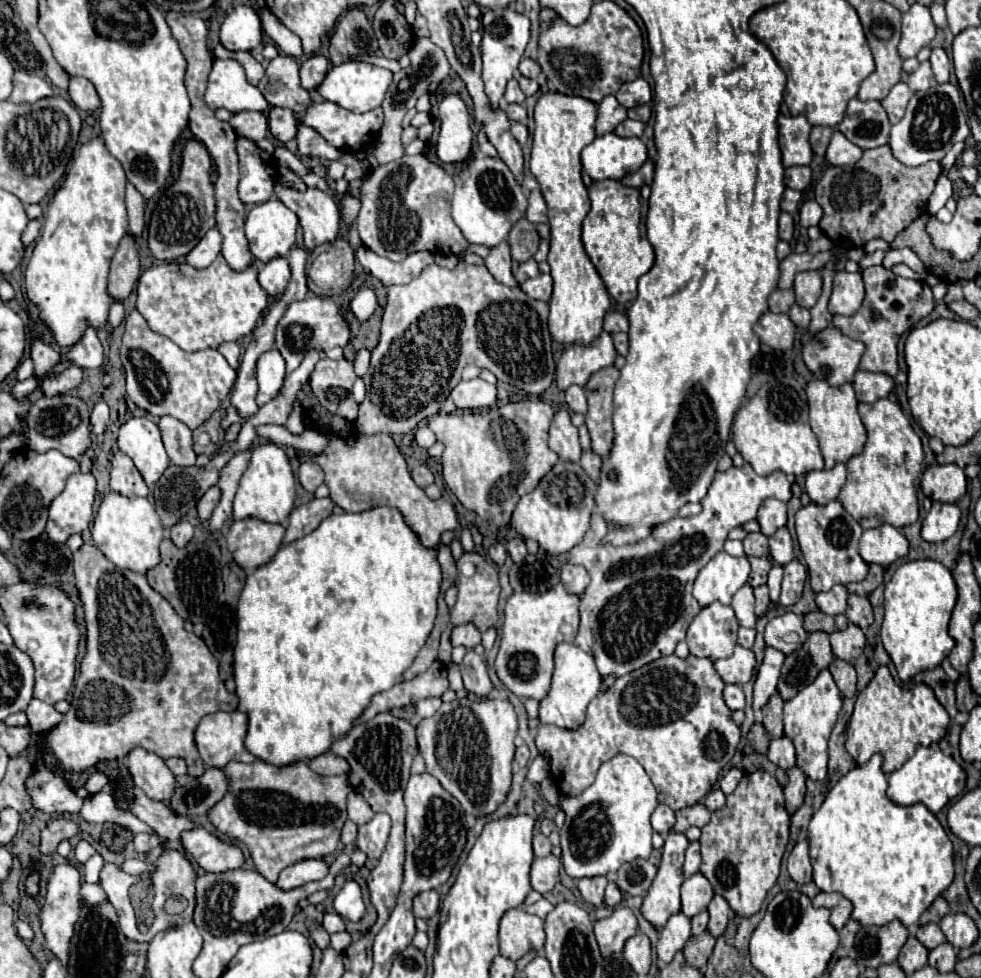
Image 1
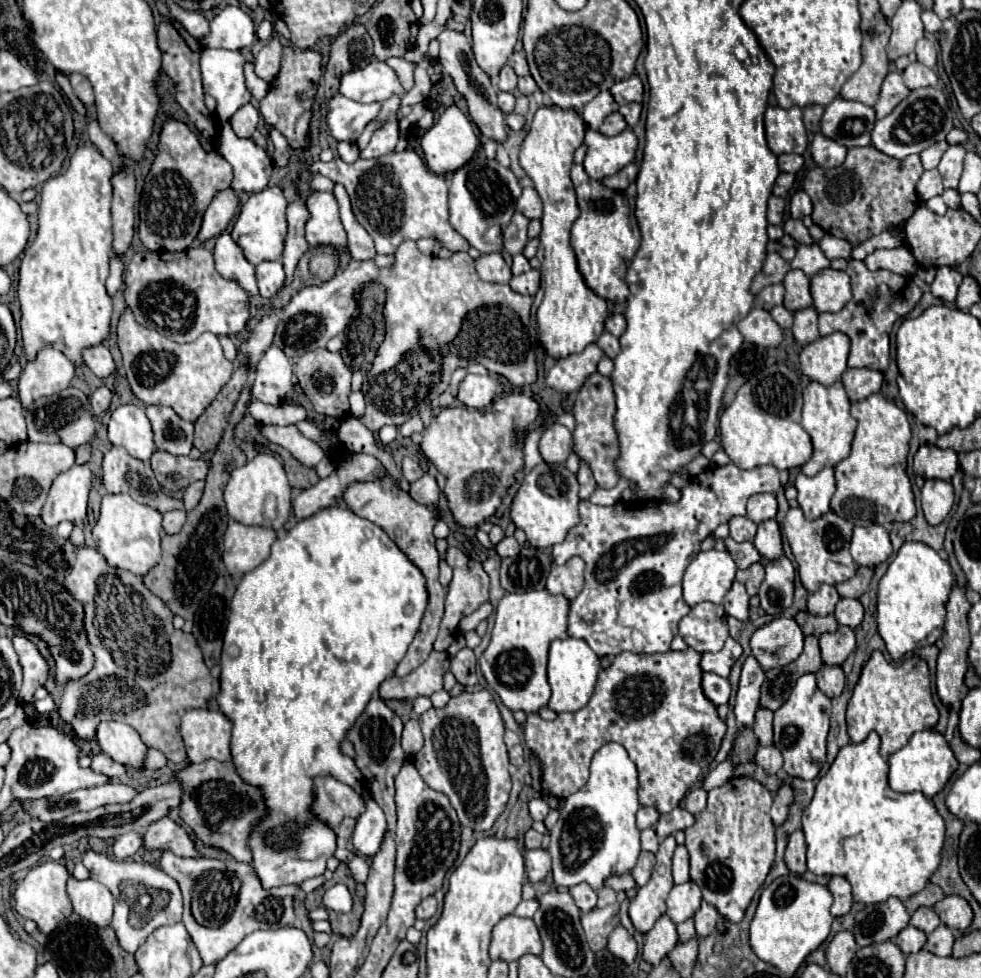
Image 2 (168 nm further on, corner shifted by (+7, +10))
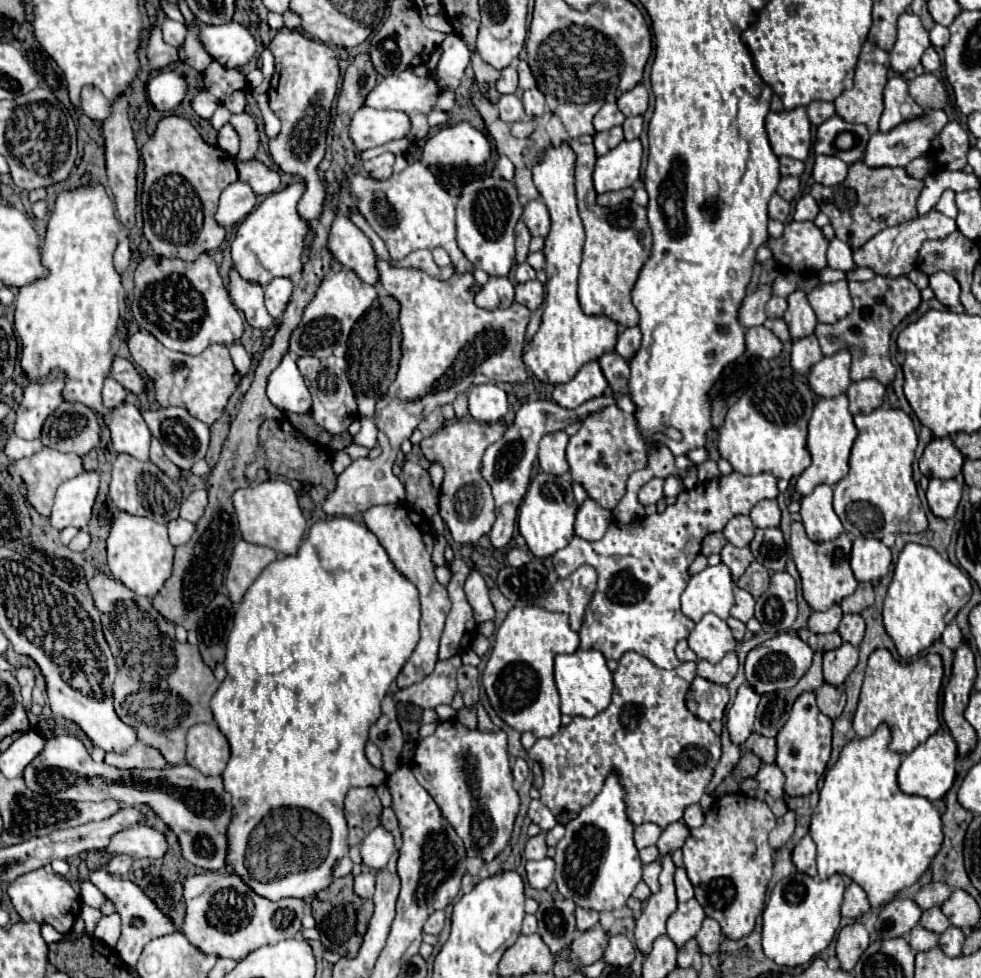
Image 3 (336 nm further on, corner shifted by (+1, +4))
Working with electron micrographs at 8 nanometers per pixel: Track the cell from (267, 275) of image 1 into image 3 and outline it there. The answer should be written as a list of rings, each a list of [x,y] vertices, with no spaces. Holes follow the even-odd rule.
[[[273,278],[265,286],[265,306],[273,318],[281,318],[291,298],[293,282],[289,278]]]

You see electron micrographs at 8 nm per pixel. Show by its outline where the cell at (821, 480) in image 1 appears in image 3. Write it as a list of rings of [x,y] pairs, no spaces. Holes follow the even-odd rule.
[[[819,484],[809,496],[801,498],[801,518],[807,536],[815,542],[833,540],[843,532],[843,524],[833,510],[833,488]]]

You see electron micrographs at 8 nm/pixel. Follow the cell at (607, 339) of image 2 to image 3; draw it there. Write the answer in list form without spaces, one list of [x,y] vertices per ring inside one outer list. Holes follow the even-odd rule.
[[[607,352],[599,358],[601,370],[609,382],[611,388],[625,392],[627,380],[629,380],[629,364],[625,358],[621,358],[621,354],[617,352]]]

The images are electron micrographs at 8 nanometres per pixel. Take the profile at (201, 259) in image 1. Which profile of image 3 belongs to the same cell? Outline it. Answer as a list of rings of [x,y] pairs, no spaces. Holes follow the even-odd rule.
[[[237,180],[235,184],[231,184],[223,190],[215,220],[219,226],[231,228],[239,220],[243,220],[255,208],[255,204],[257,204],[257,196],[251,190],[251,186]]]

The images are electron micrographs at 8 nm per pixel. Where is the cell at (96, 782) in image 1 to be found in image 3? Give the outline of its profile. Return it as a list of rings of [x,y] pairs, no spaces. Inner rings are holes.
[[[137,742],[135,746],[131,746],[123,756],[117,754],[105,754],[105,762],[109,766],[117,766],[123,770],[131,770],[131,768],[165,768],[167,762],[163,762],[163,756],[159,754],[159,750],[145,746],[141,742]]]

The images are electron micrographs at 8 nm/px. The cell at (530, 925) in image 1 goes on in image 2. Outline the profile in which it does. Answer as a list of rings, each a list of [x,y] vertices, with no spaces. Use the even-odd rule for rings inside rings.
[[[507,916],[493,928],[491,940],[491,960],[505,960],[513,962],[525,954],[539,956],[543,950],[537,926],[531,918]]]

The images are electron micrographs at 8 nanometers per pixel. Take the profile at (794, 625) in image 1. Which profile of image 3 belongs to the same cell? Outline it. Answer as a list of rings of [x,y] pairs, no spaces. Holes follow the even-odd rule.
[[[783,632],[771,640],[765,640],[761,646],[753,648],[747,654],[747,662],[745,662],[747,684],[751,684],[759,694],[793,688],[811,666],[811,660],[813,660],[813,650],[805,646],[805,642],[801,642],[801,638],[797,638],[795,632]]]

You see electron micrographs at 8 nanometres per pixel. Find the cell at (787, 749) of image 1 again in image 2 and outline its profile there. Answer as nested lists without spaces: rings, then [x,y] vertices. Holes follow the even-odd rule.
[[[759,746],[757,754],[755,754],[755,764],[761,766],[767,774],[777,774],[783,766],[783,758],[775,746],[767,746],[767,748]]]

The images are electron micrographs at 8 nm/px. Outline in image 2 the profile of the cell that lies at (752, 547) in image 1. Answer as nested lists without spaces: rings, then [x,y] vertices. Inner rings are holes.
[[[733,516],[733,518],[729,520],[729,532],[731,532],[731,538],[733,538],[735,542],[753,540],[755,528],[757,528],[757,524],[751,522],[751,520],[745,518],[745,516]]]

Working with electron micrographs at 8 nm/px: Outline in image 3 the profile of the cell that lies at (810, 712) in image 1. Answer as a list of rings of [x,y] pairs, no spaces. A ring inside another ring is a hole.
[[[805,692],[793,704],[791,716],[777,734],[777,760],[775,764],[783,770],[787,782],[785,792],[791,796],[805,796],[817,790],[817,784],[831,758],[831,728],[833,720],[817,710],[815,692]]]

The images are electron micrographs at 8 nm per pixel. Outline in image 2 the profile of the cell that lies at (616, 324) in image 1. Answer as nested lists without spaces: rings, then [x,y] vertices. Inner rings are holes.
[[[613,314],[605,322],[605,330],[611,332],[613,336],[617,336],[617,338],[625,332],[625,328],[627,328],[627,322],[625,322],[625,316],[623,314]]]

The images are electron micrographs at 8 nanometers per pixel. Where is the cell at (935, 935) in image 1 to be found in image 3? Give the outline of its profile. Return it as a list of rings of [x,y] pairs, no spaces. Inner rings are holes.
[[[937,906],[925,910],[923,916],[921,916],[921,920],[919,920],[919,924],[921,924],[923,928],[935,932],[935,934],[943,934],[943,932],[951,926],[951,922],[945,918],[945,914],[943,914]]]

